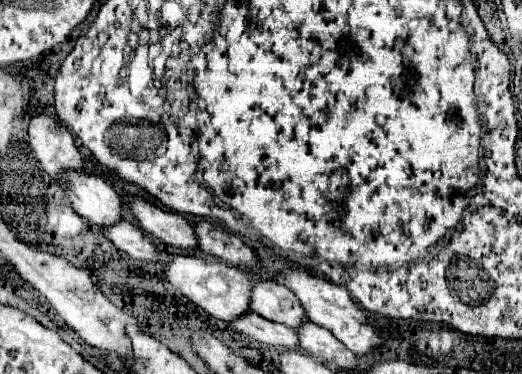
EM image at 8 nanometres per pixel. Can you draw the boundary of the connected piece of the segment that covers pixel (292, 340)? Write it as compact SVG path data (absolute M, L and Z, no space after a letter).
M250 312L248 316L240 316L238 320L230 322L228 326L258 342L274 346L274 348L282 348L282 350L298 348L298 336L292 328L286 328L284 324L278 324L278 322L270 322L258 316L256 312Z

